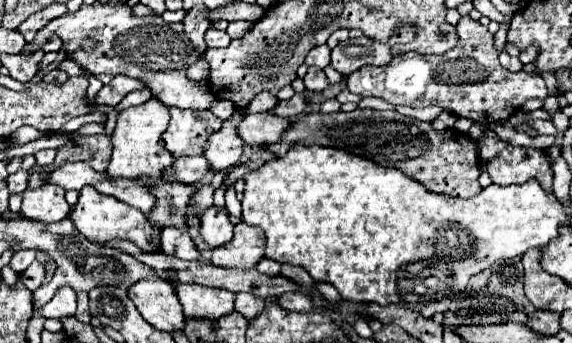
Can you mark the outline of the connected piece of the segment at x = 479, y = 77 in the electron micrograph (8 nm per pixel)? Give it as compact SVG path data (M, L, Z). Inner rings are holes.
M461 17L463 29L459 31L459 43L453 51L443 55L421 55L417 51L407 51L395 55L391 63L377 67L365 65L347 77L347 89L361 97L379 97L393 105L407 107L429 107L439 105L455 113L457 117L471 119L473 123L497 123L507 121L521 109L529 99L545 99L547 87L541 75L517 71L511 73L501 67L497 59L497 49L493 45L493 35L485 25L473 21L471 17Z

